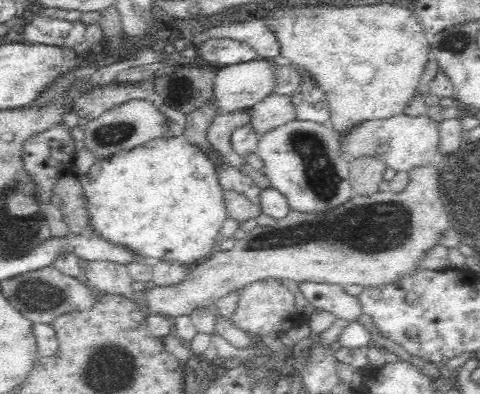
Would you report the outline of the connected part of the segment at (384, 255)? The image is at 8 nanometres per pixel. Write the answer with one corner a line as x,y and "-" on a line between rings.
435,159
429,162
423,162
422,164
414,165
408,171
408,178
409,181
401,193
377,191
377,193
375,193
373,196
370,196
369,198
355,197
352,201
345,203
345,205
341,205
339,209
335,209
335,211
329,211
327,215
303,215
301,213
295,213
295,211
291,209
291,211
289,211
289,215
287,215
285,219
279,220
278,223
270,227
269,232
255,236
253,240
251,239
251,233
249,233
247,237
245,236
240,240
236,240
232,249
216,249
213,251
209,257
194,264
192,273
187,273
186,278
181,281
181,283
171,287
155,287
149,291
145,290
143,294
145,299
147,299
147,303
150,307
149,311
151,313
167,315
173,319
177,316
190,316
191,313
193,313
193,311
196,309
201,307
209,308
223,299
225,295
231,295
235,293
235,291
238,292
242,287
245,287
250,283
255,283
255,281
261,281
264,279
282,279
283,281
293,281
293,283
332,283
344,287
353,284
360,284
364,287
367,287
384,283
391,283
400,275
406,274
413,268
417,268
417,265
414,264
414,261
420,256
420,253
425,251
428,247
437,244
436,235
448,227
448,219
444,212
444,202
442,201
440,195
440,168
438,161

